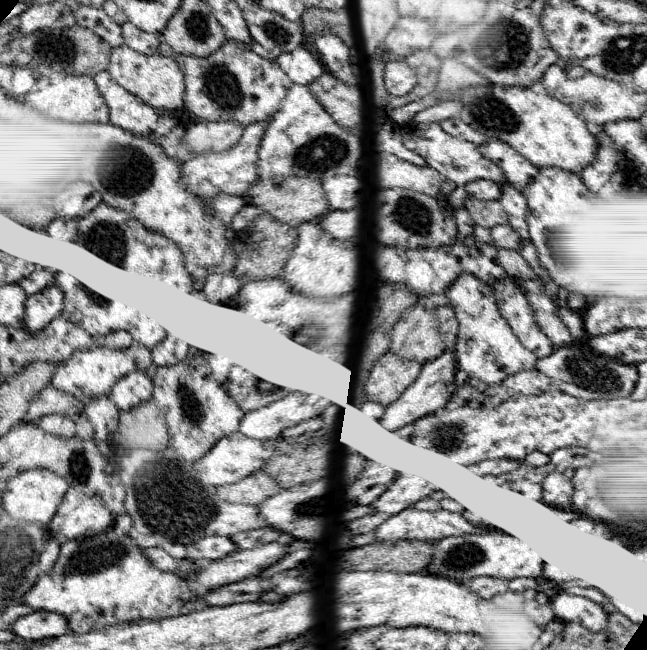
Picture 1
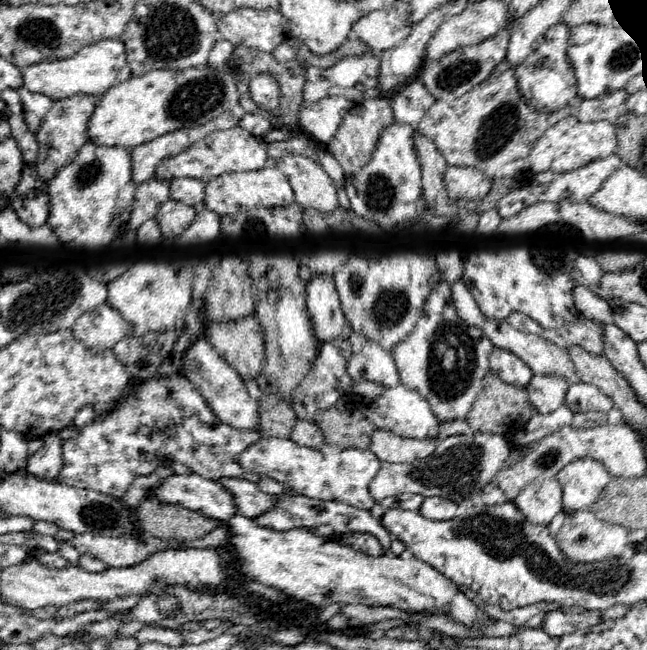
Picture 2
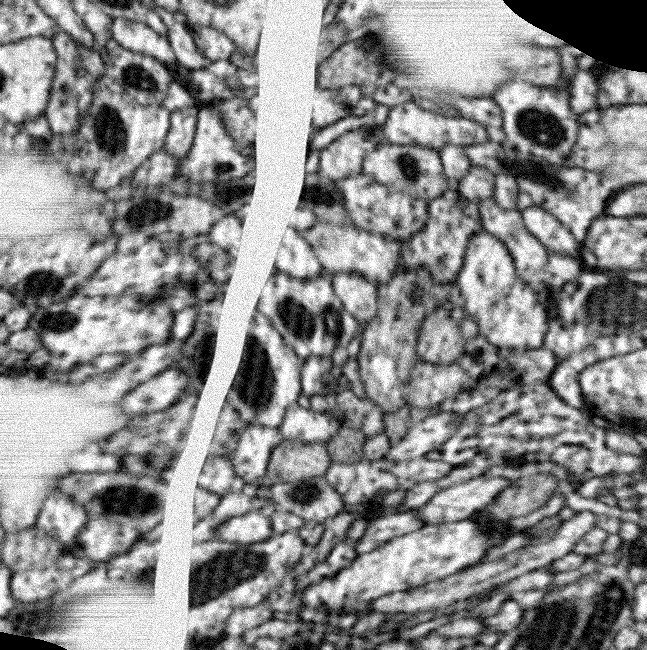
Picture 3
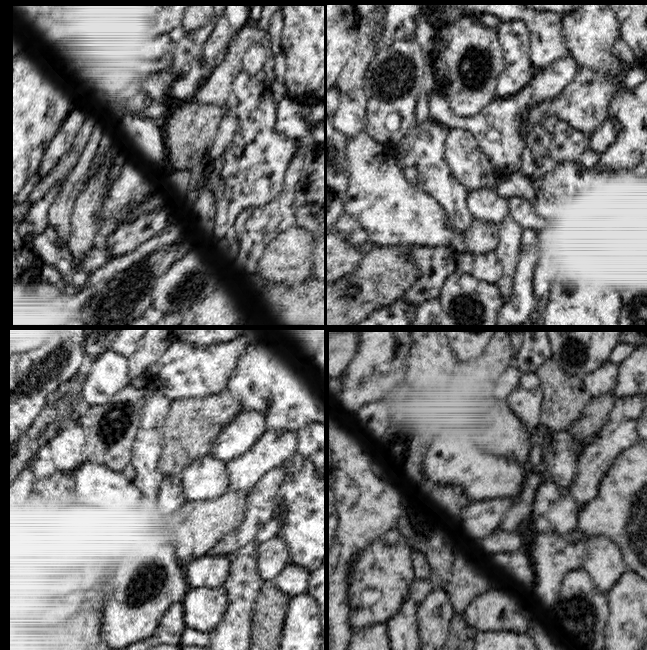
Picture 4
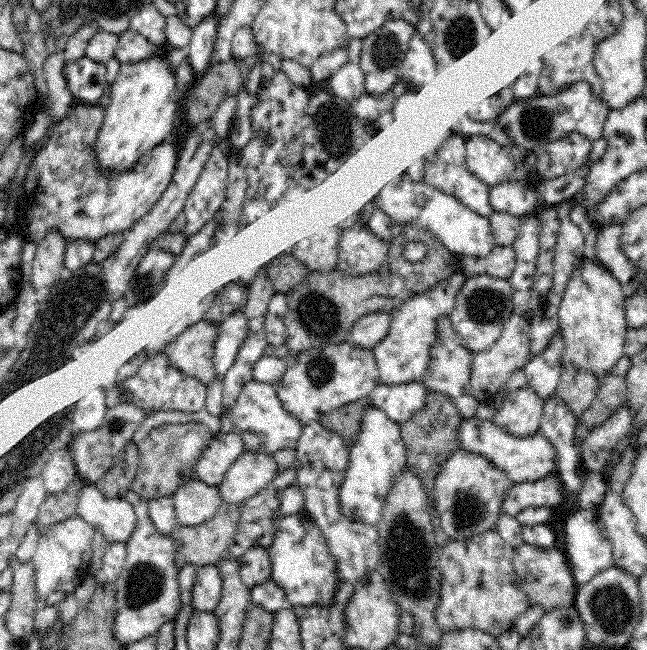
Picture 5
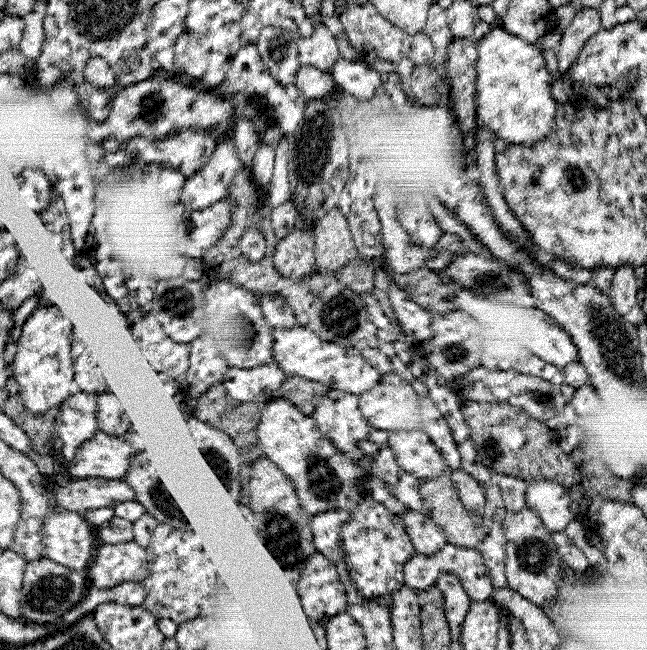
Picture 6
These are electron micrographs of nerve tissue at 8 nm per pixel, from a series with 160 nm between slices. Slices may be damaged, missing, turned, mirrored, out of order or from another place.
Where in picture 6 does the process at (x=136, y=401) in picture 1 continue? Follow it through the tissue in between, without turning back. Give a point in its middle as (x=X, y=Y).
(x=434, y=424)

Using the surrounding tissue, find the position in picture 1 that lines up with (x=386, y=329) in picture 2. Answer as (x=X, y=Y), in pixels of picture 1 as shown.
(x=253, y=389)

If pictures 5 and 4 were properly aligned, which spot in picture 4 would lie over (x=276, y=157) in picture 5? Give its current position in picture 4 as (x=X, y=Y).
(x=270, y=202)

